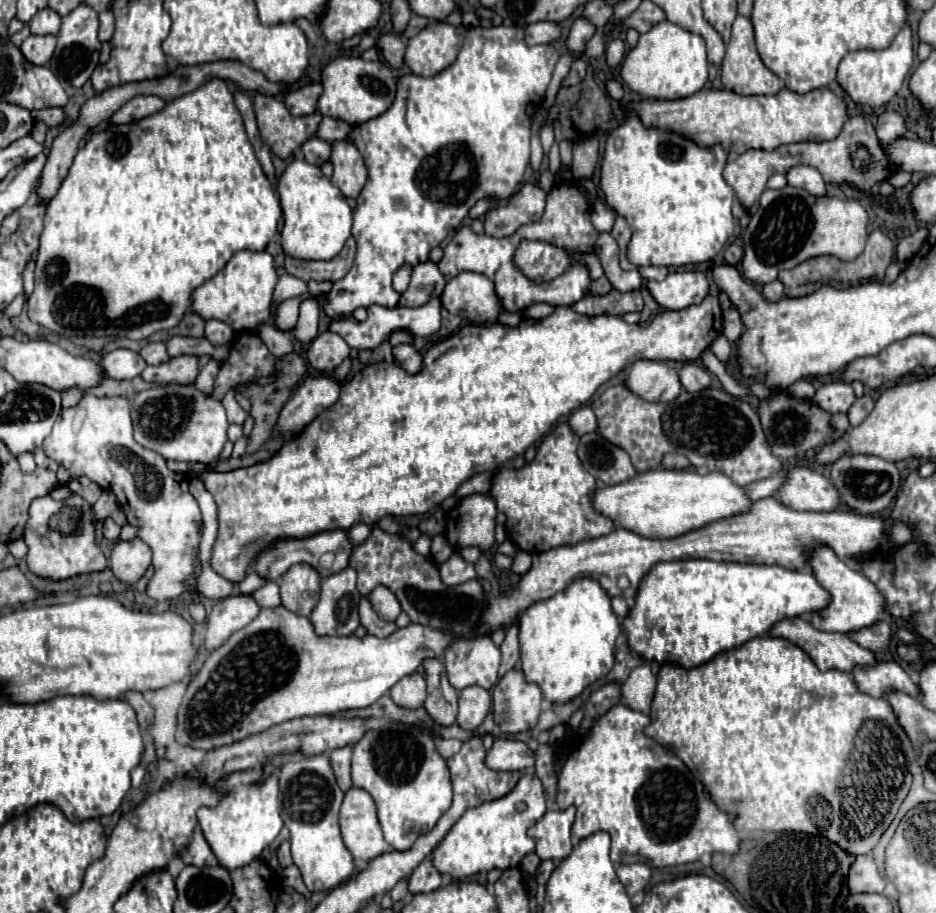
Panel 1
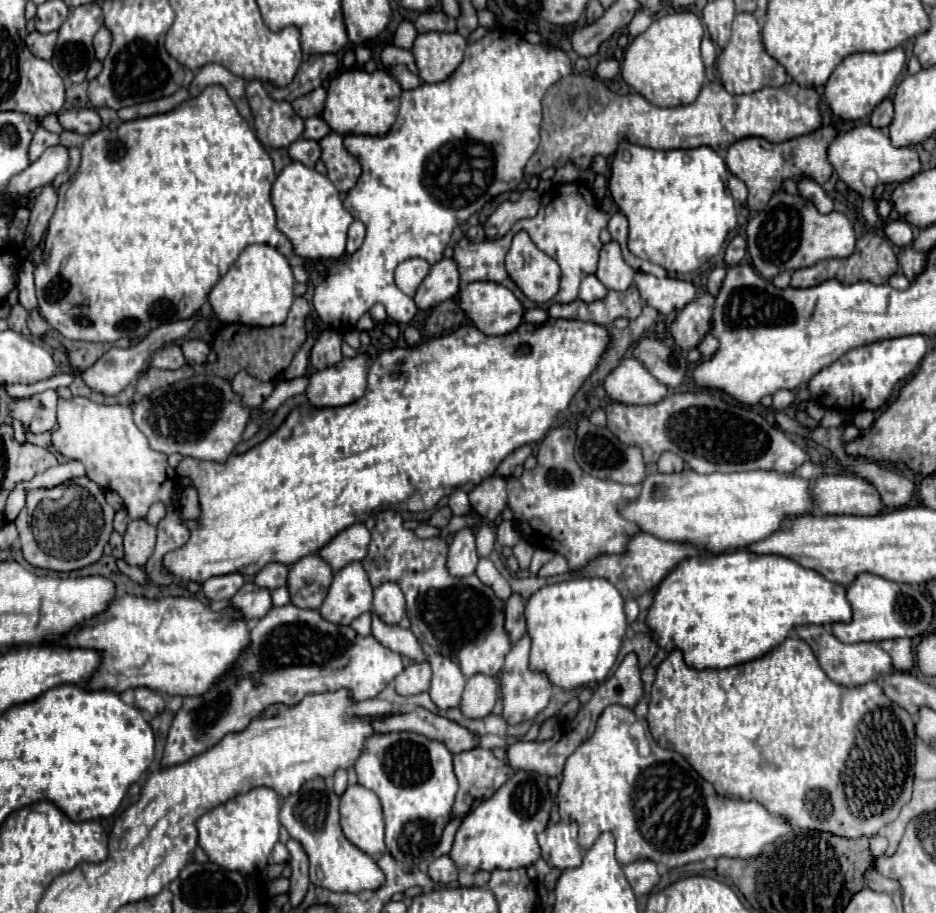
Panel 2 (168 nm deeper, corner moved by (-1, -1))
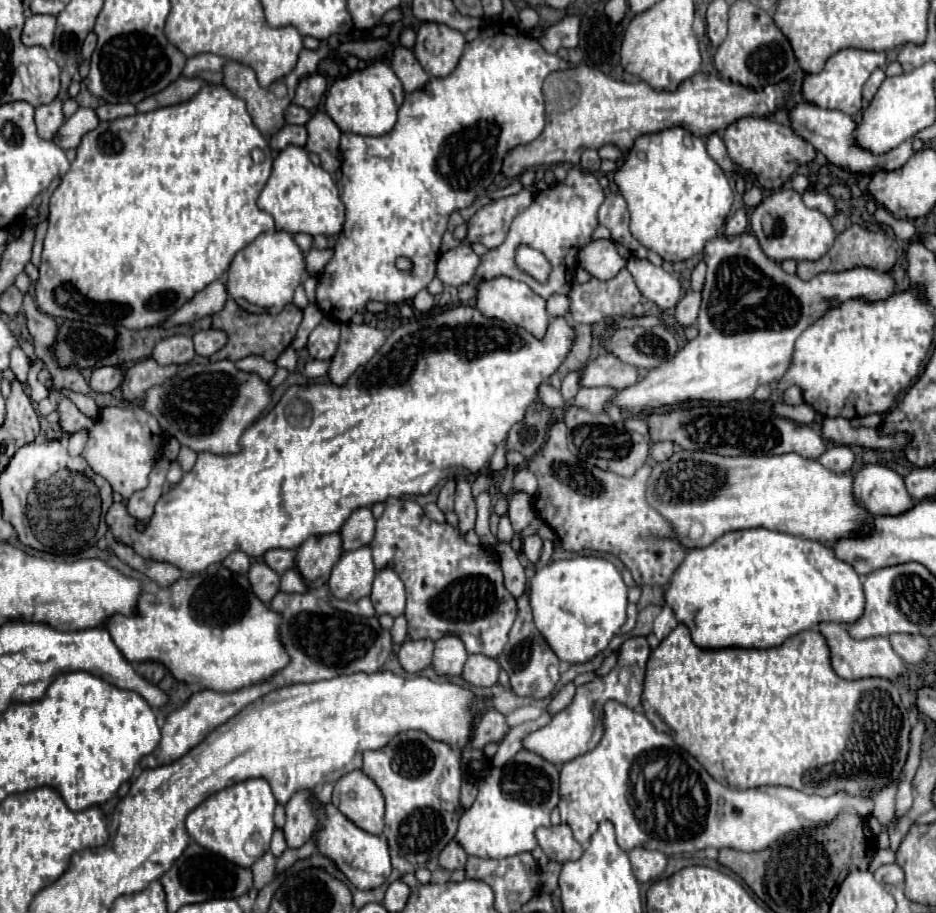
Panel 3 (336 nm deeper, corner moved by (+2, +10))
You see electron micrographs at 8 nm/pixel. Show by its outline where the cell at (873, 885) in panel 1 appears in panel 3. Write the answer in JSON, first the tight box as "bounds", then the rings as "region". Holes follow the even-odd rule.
{"bounds":[875,865,905,885],"region":[[[883,865],[883,867],[879,867],[875,871],[875,879],[881,881],[881,883],[897,885],[897,883],[903,883],[905,873],[903,873],[903,869],[899,865]]]}

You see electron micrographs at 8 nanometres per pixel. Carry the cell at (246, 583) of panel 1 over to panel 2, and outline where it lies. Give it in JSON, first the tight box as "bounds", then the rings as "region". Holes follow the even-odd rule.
{"bounds":[254,564,288,588],"region":[[[268,564],[266,568],[262,568],[262,572],[258,572],[254,576],[254,584],[258,584],[260,588],[280,588],[286,586],[286,576],[288,576],[288,566],[284,564]]]}

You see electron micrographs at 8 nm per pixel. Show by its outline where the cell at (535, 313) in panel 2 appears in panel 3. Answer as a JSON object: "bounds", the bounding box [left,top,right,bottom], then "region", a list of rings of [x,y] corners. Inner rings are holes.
{"bounds":[547,295,569,317],"region":[[[551,295],[547,299],[547,311],[551,317],[563,317],[569,313],[569,301],[567,295]]]}

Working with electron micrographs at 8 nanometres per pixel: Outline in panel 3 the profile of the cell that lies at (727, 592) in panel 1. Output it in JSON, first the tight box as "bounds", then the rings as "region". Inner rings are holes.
{"bounds":[665,527,865,649],"region":[[[757,527],[757,529],[743,529],[743,531],[731,531],[731,533],[725,533],[723,537],[719,537],[717,541],[713,541],[711,545],[707,547],[701,547],[701,549],[693,549],[687,553],[685,561],[677,567],[671,583],[669,583],[669,589],[665,591],[665,601],[667,605],[675,611],[677,615],[677,621],[679,623],[685,623],[691,631],[691,637],[695,641],[695,645],[699,647],[705,647],[705,649],[723,649],[723,647],[753,647],[753,649],[771,649],[771,647],[779,647],[785,639],[801,633],[801,631],[807,631],[807,629],[813,629],[817,627],[819,623],[823,621],[831,621],[831,623],[845,623],[845,625],[851,625],[855,623],[863,611],[865,611],[865,595],[863,595],[863,583],[861,583],[861,577],[855,573],[855,569],[851,565],[847,565],[845,561],[839,561],[835,557],[835,551],[819,541],[813,541],[813,539],[805,539],[805,537],[795,537],[795,535],[787,535],[787,533],[779,533],[779,531],[771,531],[771,529],[763,529],[763,527]]]}

